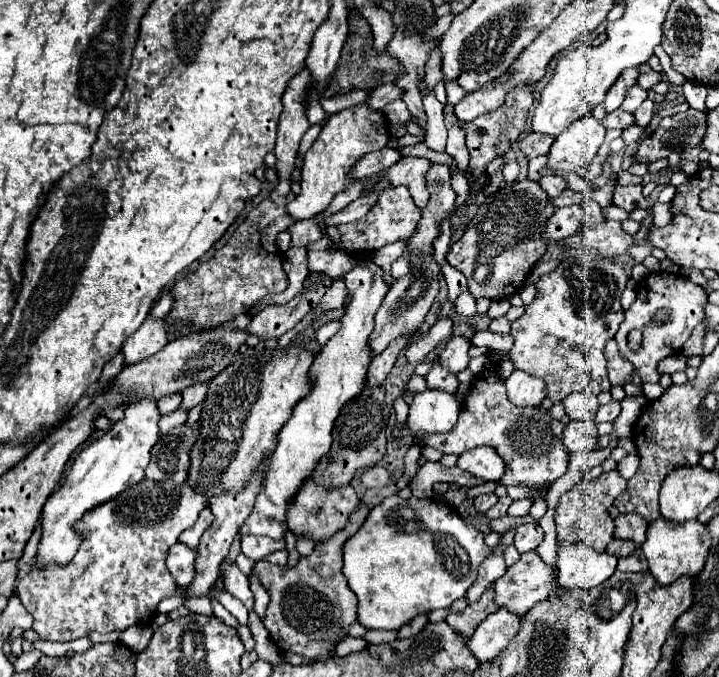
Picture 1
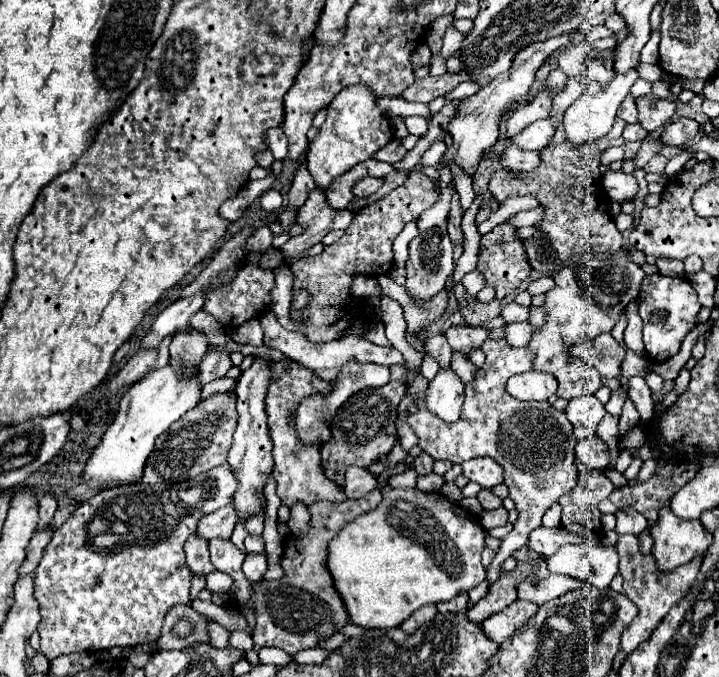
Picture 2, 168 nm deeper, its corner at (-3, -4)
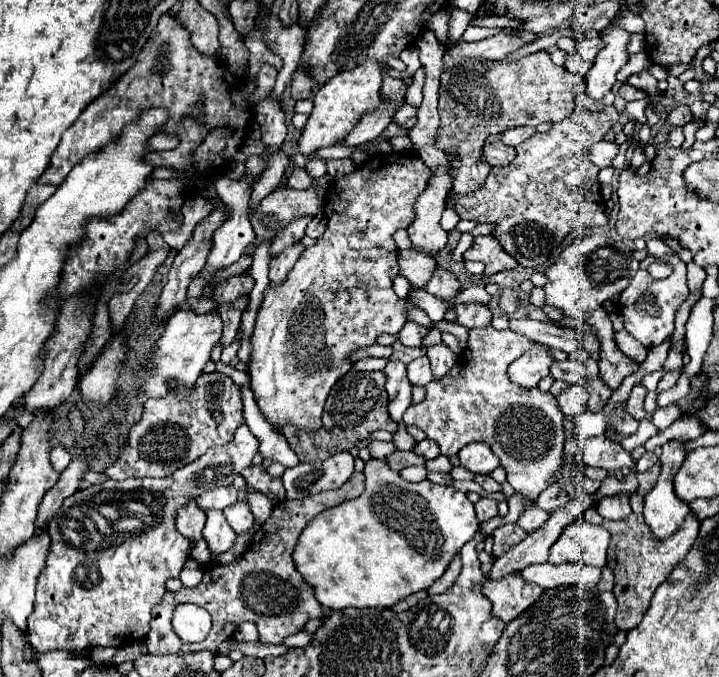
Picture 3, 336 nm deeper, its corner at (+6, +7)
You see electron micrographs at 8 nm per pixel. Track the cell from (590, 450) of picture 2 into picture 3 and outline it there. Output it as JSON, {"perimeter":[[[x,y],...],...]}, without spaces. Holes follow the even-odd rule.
{"perimeter":[[[605,435],[581,441],[581,453],[585,463],[591,467],[601,467],[607,471],[617,471],[623,467],[635,469],[635,461],[631,459],[631,455],[619,443],[609,441]]]}

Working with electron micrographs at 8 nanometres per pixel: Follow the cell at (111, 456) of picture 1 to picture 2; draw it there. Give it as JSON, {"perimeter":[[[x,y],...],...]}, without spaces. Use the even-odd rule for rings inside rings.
{"perimeter":[[[168,364],[160,370],[150,372],[144,380],[134,384],[120,400],[120,410],[104,432],[100,444],[92,450],[86,466],[82,470],[82,484],[92,490],[112,488],[118,484],[138,482],[144,474],[144,464],[156,444],[156,438],[164,434],[172,422],[176,422],[182,414],[192,410],[200,402],[200,384],[198,370],[184,366],[184,374],[192,376],[192,380],[182,382],[174,368]]]}

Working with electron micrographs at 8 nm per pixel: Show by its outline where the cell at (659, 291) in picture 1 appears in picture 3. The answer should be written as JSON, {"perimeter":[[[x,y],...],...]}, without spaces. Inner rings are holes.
{"perimeter":[[[669,253],[663,257],[655,257],[655,255],[647,255],[641,261],[641,269],[637,271],[637,275],[631,279],[629,287],[621,293],[619,299],[619,311],[623,315],[625,321],[625,329],[639,341],[643,343],[647,349],[661,345],[669,335],[673,335],[673,321],[675,321],[675,313],[679,309],[679,305],[687,299],[689,295],[689,287],[687,287],[687,269],[685,263],[679,259],[677,253]],[[653,261],[667,261],[673,265],[673,273],[667,279],[655,281],[649,277],[647,267]]]}

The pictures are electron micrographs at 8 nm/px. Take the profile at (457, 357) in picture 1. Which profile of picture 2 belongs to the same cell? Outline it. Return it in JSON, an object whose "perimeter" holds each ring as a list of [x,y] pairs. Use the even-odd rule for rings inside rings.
{"perimeter":[[[458,324],[458,326],[450,326],[446,332],[448,344],[452,346],[454,352],[460,352],[462,356],[468,358],[468,354],[476,348],[480,348],[486,338],[488,338],[488,330],[486,328],[472,328],[466,324]]]}

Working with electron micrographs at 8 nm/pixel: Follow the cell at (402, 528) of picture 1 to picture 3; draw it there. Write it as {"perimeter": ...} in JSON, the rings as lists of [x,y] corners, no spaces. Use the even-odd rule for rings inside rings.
{"perimeter":[[[385,457],[367,461],[365,477],[365,493],[361,493],[357,499],[341,503],[339,507],[315,515],[315,519],[311,519],[309,525],[303,529],[293,551],[297,571],[313,587],[317,601],[327,609],[389,609],[395,605],[395,601],[401,601],[421,589],[429,589],[443,575],[453,555],[459,553],[459,549],[469,539],[473,539],[475,531],[479,529],[473,503],[463,491],[435,485],[429,479],[419,483],[407,483],[387,465]]]}

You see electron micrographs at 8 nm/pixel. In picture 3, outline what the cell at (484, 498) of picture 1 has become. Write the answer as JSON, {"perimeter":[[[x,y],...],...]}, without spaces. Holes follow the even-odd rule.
{"perimeter":[[[475,475],[475,481],[489,493],[495,493],[495,491],[501,491],[501,485],[491,477],[491,475]]]}

